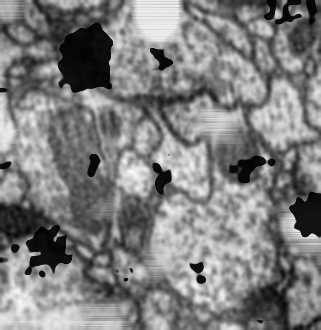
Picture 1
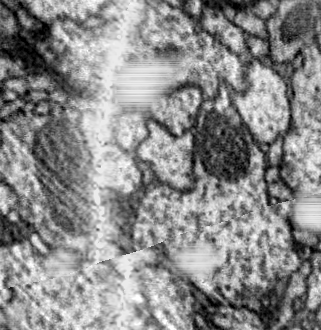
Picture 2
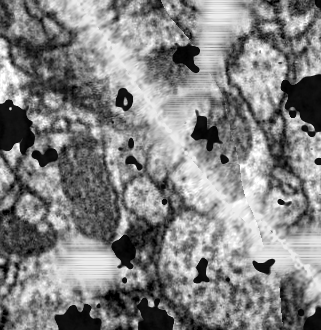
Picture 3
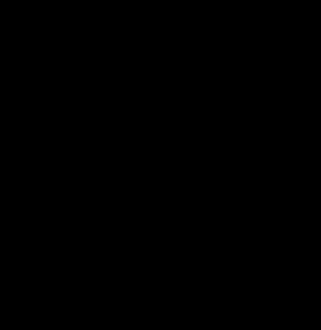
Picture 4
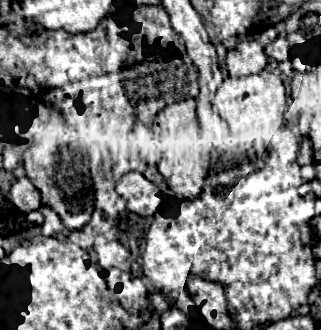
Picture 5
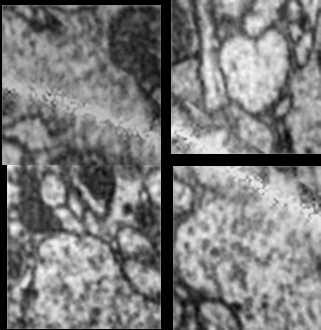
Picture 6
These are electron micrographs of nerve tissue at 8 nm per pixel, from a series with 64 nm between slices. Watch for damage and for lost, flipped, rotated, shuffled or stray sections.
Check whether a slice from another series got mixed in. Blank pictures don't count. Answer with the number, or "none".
none

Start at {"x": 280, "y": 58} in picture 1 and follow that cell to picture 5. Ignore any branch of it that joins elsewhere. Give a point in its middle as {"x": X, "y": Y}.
{"x": 305, "y": 29}

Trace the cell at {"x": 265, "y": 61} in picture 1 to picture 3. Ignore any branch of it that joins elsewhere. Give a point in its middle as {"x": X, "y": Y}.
{"x": 267, "y": 28}

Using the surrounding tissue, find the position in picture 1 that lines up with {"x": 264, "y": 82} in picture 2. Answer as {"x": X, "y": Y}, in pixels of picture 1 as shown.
{"x": 278, "y": 88}

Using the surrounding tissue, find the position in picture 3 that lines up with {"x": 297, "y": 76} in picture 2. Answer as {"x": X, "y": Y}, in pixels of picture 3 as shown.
{"x": 299, "y": 58}

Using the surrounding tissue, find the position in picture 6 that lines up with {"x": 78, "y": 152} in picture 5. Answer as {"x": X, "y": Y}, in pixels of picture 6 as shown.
{"x": 98, "y": 157}

